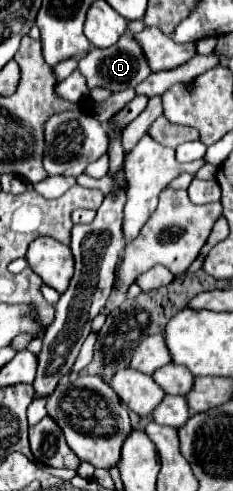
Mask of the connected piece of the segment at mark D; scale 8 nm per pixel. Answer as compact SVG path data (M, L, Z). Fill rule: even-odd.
M124 34L118 40L118 44L110 46L110 48L104 48L104 50L94 48L86 58L82 58L78 62L78 70L86 76L88 88L102 86L102 88L108 88L110 92L118 92L124 88L136 88L136 84L140 84L150 74L146 58L144 58L140 46L136 44L136 40L132 38L132 34Z

